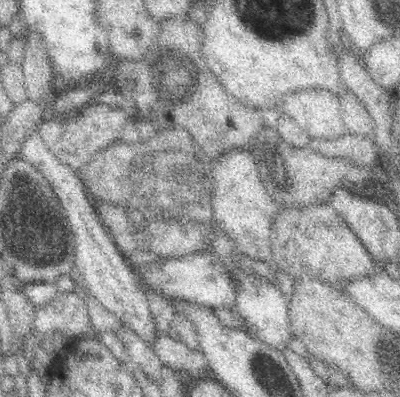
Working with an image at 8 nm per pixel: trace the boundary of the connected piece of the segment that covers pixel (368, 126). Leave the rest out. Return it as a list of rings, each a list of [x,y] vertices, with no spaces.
[[[345,90],[342,95],[338,95],[338,99],[340,99],[344,127],[356,135],[370,135],[372,133],[372,119],[368,115],[366,107],[362,105],[362,100],[352,93],[346,93]]]

